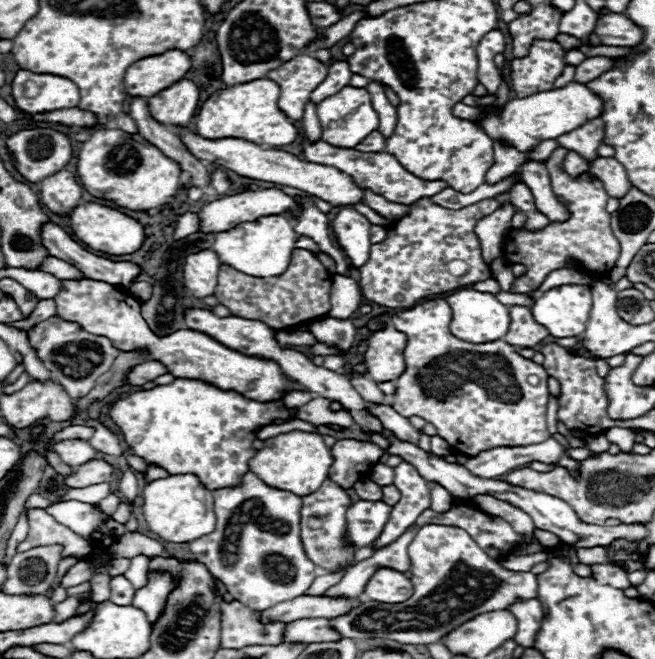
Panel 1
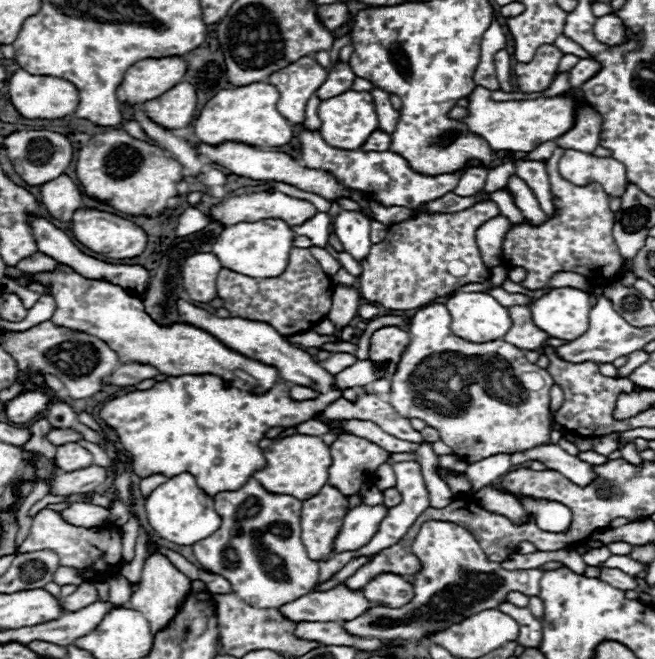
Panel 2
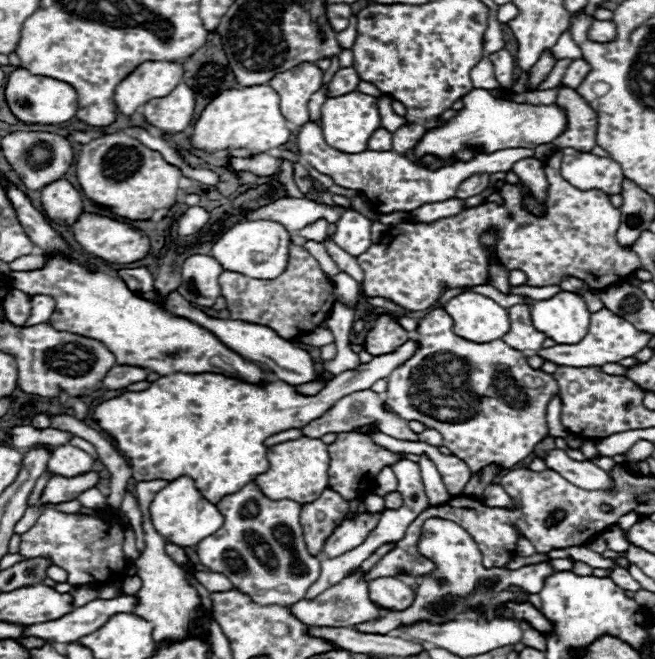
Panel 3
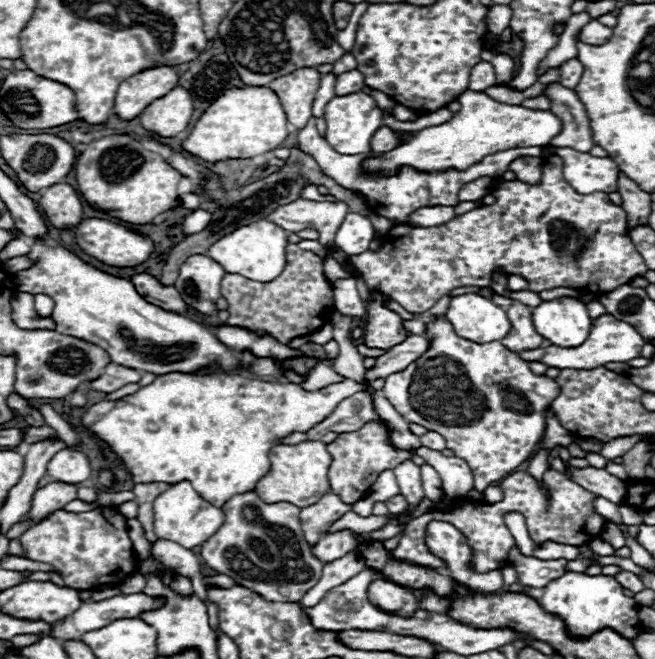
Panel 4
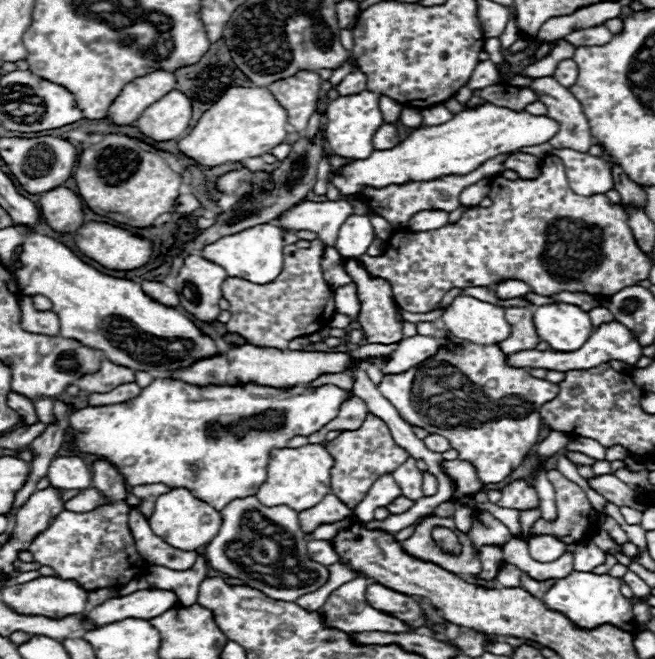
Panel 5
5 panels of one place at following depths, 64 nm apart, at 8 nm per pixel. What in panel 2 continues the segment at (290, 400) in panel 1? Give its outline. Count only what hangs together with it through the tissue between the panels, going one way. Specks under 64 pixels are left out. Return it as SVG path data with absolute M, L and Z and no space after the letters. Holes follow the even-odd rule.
M292 386L292 388L290 388L290 394L292 394L292 398L296 398L296 400L310 400L310 398L316 398L316 396L318 396L318 392L314 392L314 390L308 388L308 386Z

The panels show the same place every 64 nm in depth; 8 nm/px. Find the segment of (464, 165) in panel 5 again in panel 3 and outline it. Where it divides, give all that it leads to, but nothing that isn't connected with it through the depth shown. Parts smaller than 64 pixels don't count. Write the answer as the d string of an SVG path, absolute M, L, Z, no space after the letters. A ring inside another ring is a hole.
M476 88L462 96L464 108L456 114L454 120L448 120L440 128L428 130L414 146L414 156L422 158L432 154L440 160L454 158L456 162L468 162L478 154L496 152L504 148L536 148L540 144L550 144L566 128L564 110L556 104L552 106L530 106L518 102L496 100L488 90Z

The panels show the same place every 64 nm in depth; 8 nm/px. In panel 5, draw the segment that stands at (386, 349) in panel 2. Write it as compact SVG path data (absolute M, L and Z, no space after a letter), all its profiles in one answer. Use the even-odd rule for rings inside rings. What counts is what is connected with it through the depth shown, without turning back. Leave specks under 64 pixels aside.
M356 258L344 260L344 270L346 274L352 278L352 282L356 284L358 290L358 300L360 300L360 312L358 312L358 324L362 326L364 338L370 344L392 344L392 342L400 342L402 340L402 316L400 316L400 308L396 306L396 300L392 296L390 284L382 278L374 278L366 272L366 268L362 266L362 262L358 262Z

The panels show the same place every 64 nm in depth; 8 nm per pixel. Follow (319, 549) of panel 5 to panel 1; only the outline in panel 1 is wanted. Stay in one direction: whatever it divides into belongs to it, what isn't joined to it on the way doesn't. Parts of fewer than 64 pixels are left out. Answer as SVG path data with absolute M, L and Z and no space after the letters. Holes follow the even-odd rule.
M358 500L356 504L350 506L350 510L346 512L346 540L358 550L362 546L372 544L378 534L382 532L388 516L390 516L390 508L388 504L384 504L382 500L378 502L366 502L366 500Z

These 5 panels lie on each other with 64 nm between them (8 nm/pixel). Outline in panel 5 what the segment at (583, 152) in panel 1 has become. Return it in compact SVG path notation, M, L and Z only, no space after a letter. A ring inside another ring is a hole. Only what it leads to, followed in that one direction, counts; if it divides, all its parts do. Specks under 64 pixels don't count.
M550 76L536 78L530 84L530 90L534 90L536 98L548 108L548 116L552 120L558 120L560 132L550 140L552 148L588 152L588 148L592 146L592 132L582 104L574 98L574 94Z

